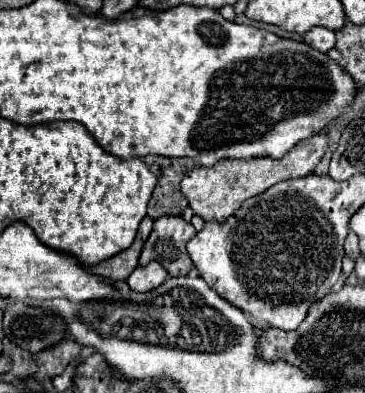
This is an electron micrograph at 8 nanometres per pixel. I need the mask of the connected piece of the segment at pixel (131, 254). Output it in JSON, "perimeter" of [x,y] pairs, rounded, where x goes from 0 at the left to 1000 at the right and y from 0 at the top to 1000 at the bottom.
{"perimeter":[[[395,552],[367,618],[351,634],[340,634],[329,649],[312,649],[312,654],[268,669],[263,679],[252,679],[247,695],[274,700],[274,705],[285,705],[285,710],[296,710],[307,720],[345,715],[351,700],[362,695],[362,684],[378,679],[378,654],[384,654],[384,639],[389,639],[395,618],[400,618],[411,588],[416,588],[416,557]]]}

